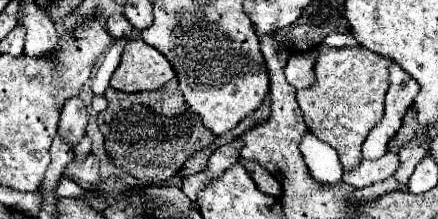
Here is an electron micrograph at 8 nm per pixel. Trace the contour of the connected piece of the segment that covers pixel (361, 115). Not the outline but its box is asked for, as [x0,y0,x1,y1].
[296,44,392,170]

